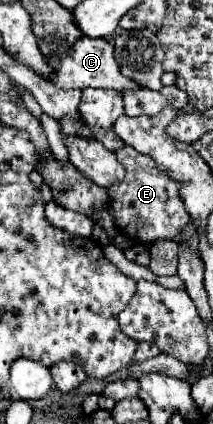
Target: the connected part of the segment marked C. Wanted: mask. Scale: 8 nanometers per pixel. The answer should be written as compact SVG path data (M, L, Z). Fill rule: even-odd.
M82 36L76 44L74 50L58 60L52 58L50 66L56 70L56 84L60 88L104 88L104 90L116 90L116 92L124 92L124 90L140 90L142 84L126 78L120 74L120 68L114 60L114 46L106 40L106 38L88 38Z

